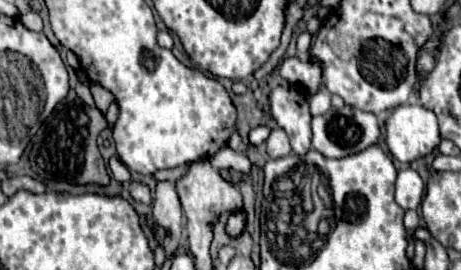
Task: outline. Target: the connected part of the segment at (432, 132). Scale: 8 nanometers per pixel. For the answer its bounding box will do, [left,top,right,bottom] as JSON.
[386,104,440,162]

